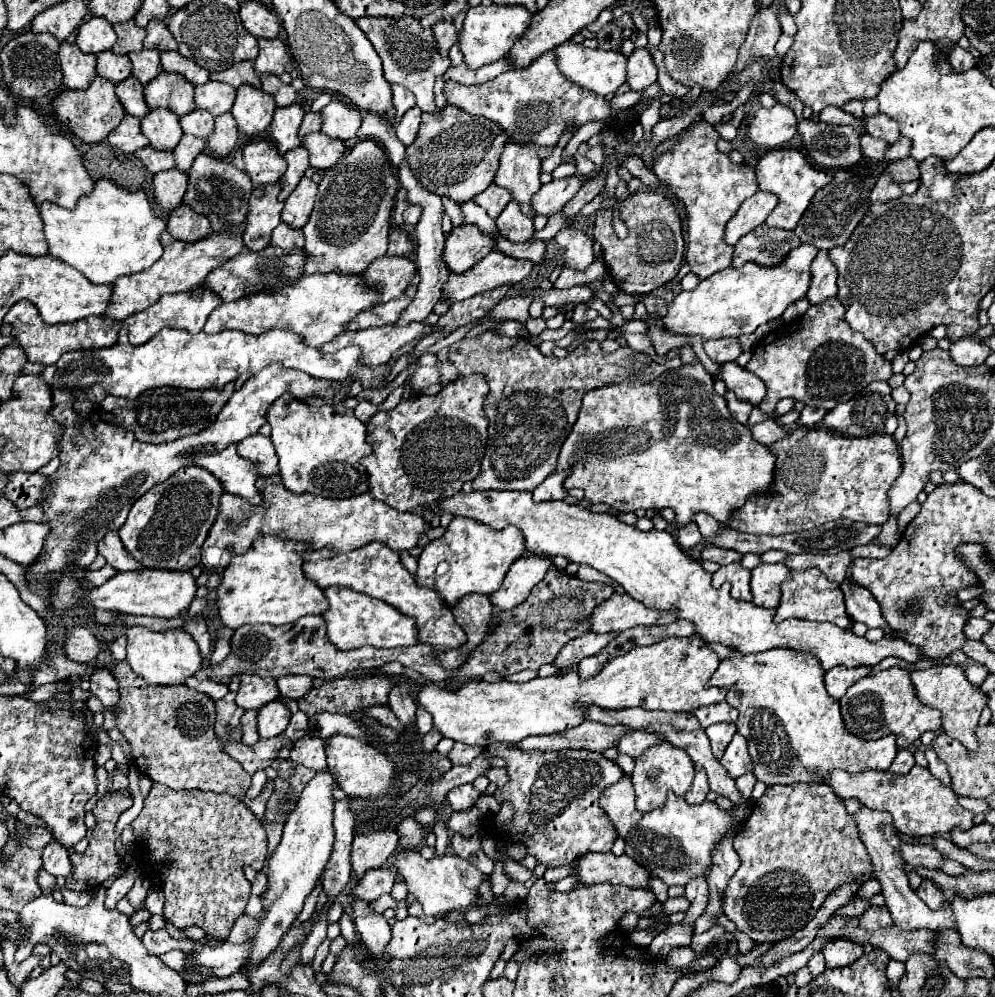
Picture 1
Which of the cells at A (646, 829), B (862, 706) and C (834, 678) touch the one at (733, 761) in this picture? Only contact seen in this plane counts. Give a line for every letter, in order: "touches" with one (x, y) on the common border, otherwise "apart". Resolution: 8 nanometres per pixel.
A: apart
B: apart
C: apart

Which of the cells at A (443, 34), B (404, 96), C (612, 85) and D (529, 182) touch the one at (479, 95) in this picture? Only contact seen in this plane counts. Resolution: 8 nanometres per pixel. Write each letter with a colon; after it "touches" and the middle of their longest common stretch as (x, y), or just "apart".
A: apart
B: apart
C: touches (570, 80)
D: touches (520, 143)

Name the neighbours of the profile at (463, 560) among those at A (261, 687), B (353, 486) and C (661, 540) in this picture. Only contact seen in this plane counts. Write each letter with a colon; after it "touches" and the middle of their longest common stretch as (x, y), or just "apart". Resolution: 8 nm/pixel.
A: apart
B: apart
C: touches (497, 528)

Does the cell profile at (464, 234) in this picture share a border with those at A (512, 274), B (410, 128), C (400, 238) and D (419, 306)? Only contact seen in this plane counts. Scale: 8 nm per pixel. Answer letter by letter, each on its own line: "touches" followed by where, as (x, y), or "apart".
A: touches (473, 266)
B: apart
C: apart
D: touches (442, 256)

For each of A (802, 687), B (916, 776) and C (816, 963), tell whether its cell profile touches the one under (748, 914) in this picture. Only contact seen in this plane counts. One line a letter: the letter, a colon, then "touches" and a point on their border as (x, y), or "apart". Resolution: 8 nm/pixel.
A: touches (795, 782)
B: touches (833, 790)
C: apart

